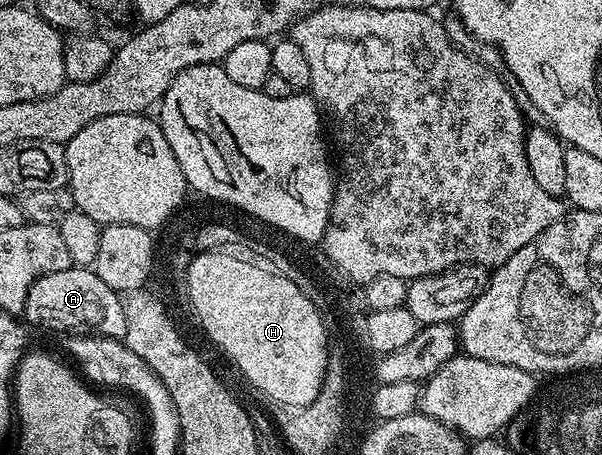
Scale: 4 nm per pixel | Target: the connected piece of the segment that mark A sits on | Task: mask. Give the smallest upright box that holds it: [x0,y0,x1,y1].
[24,266,126,340]

